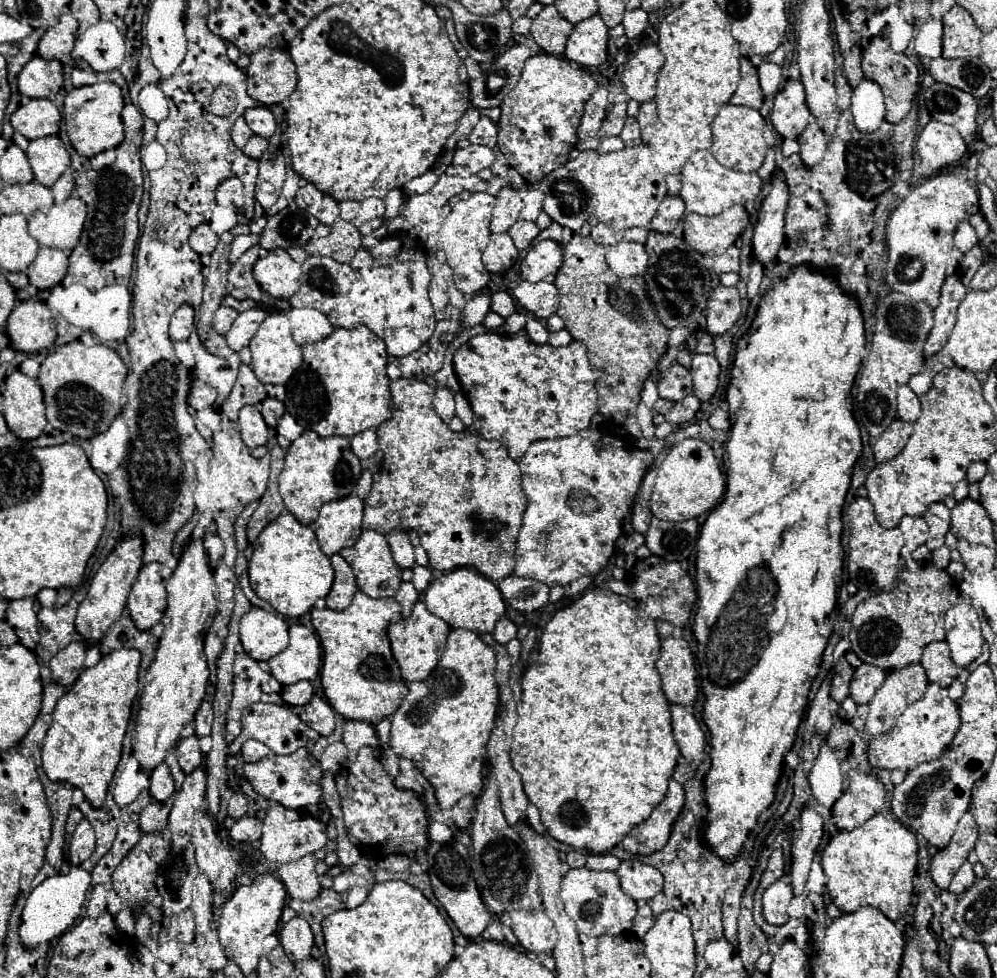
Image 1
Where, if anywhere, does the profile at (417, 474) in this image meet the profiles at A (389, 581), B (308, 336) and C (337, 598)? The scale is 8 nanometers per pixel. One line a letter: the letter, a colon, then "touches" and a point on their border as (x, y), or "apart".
A: touches (376, 531)
B: apart
C: apart

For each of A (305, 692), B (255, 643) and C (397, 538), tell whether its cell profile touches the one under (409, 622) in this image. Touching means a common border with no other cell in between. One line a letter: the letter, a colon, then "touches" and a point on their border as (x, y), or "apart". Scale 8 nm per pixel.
A: apart
B: apart
C: apart

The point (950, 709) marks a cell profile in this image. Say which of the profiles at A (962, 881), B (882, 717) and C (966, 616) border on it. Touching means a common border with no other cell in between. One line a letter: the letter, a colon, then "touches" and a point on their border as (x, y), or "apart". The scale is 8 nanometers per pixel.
A: apart
B: touches (900, 714)
C: apart

